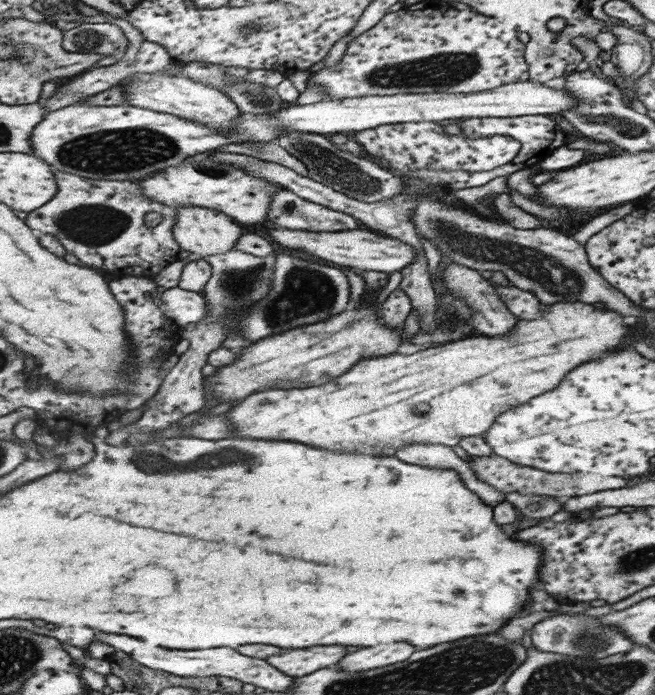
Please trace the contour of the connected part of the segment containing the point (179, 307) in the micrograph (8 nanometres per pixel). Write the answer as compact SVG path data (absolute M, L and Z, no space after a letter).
M178 286L163 290L161 300L163 313L182 326L203 320L209 312L204 293L189 291Z

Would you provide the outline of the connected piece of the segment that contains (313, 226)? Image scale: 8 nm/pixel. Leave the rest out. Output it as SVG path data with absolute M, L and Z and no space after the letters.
M283 188L273 196L267 220L282 228L309 232L343 232L361 228L360 222L345 212L305 200Z

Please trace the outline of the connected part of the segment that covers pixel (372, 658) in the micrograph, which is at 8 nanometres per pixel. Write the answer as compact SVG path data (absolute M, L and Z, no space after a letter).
M379 644L373 648L363 648L359 652L347 654L336 666L341 672L367 672L389 664L405 662L411 658L413 652L415 646L411 644Z

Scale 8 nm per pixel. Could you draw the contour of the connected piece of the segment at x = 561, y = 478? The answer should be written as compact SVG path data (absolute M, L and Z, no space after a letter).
M492 453L488 456L471 456L469 463L473 465L475 473L477 473L483 481L501 489L505 495L515 492L535 492L535 494L547 494L547 496L585 496L589 494L595 494L595 492L601 492L601 490L617 490L617 488L627 488L629 486L629 480L625 478L603 478L599 474L551 474L551 472L543 472L543 470L537 470L537 468L531 468L529 466L519 465L517 463L499 456L499 454Z

